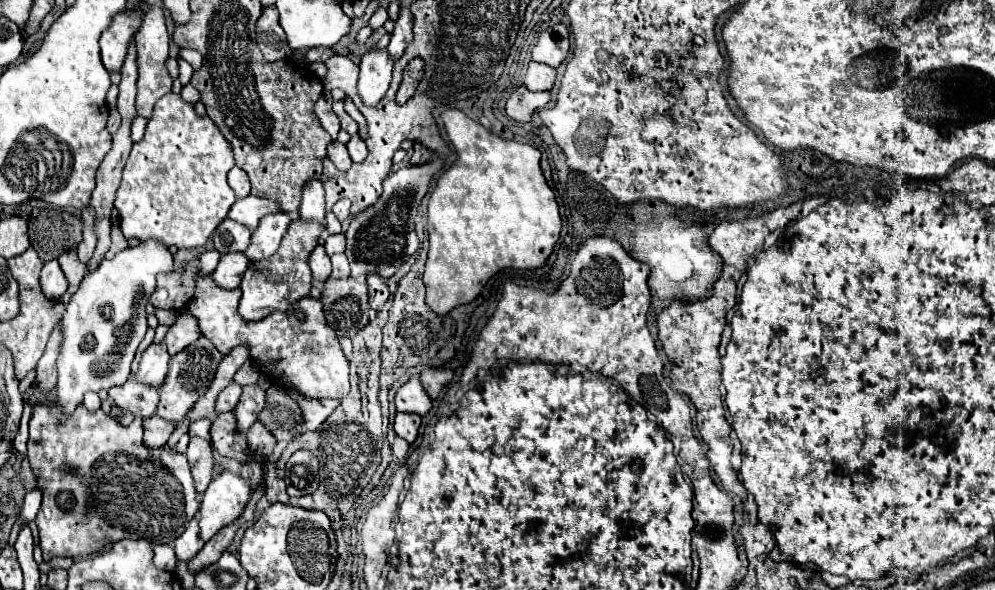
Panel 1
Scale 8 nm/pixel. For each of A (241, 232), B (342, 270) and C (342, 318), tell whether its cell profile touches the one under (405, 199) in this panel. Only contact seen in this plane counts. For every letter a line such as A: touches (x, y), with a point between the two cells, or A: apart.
A: apart
B: touches (348, 263)
C: touches (357, 277)

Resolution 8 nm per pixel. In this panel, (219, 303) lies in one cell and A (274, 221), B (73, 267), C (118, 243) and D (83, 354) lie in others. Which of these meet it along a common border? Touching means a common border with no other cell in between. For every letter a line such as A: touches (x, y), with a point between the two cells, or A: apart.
A: apart
B: apart
C: apart
D: touches (156, 281)

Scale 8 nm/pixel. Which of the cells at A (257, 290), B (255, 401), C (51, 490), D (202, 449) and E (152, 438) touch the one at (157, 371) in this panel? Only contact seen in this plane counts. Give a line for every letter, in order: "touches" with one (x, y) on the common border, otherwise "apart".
A: apart
B: apart
C: touches (143, 383)
D: apart
E: apart

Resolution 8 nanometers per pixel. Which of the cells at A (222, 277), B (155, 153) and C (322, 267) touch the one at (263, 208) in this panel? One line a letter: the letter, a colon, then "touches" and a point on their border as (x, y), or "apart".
A: apart
B: touches (230, 207)
C: apart

